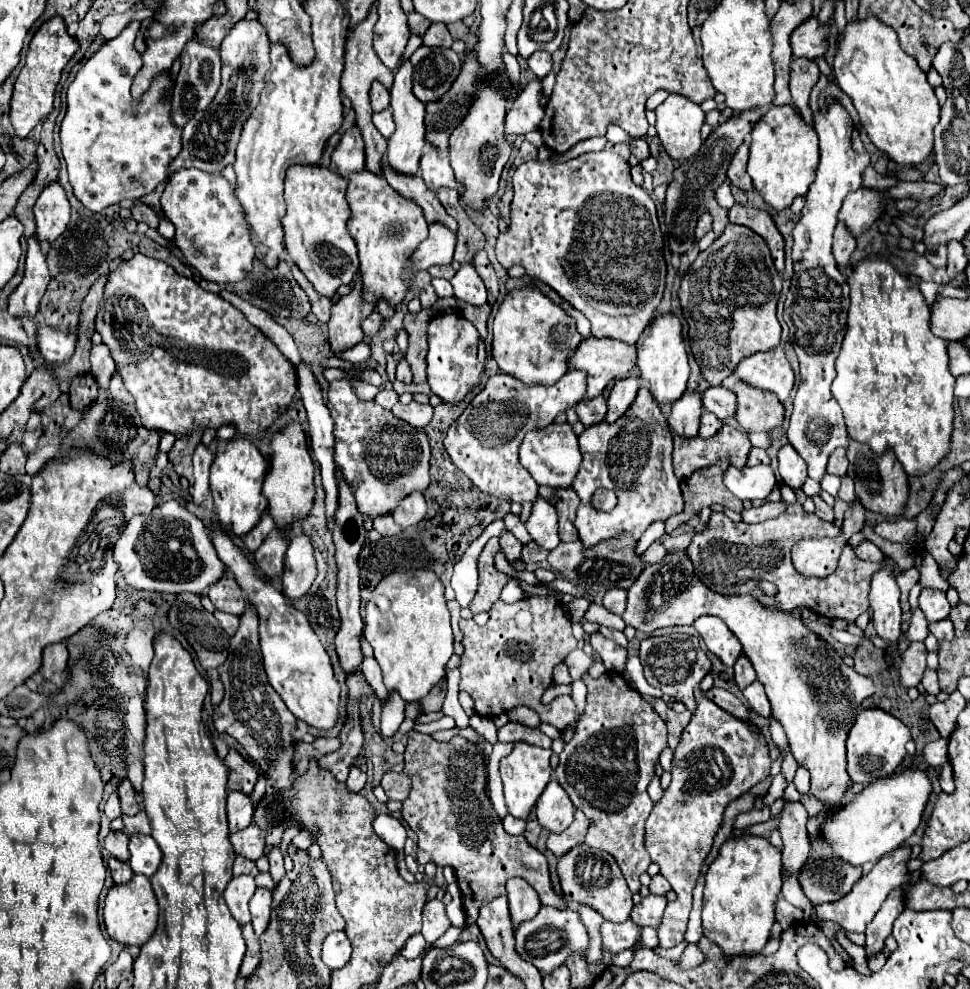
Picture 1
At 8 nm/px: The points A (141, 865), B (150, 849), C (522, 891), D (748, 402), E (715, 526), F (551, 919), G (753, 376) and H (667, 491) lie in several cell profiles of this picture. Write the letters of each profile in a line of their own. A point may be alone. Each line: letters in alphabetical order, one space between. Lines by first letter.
A B
C
D
E
F
G
H

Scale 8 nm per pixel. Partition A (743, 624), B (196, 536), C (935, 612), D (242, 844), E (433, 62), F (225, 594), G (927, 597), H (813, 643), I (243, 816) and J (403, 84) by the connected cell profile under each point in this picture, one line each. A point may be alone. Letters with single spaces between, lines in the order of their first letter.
A H
B
C G
D
E
F
I
J

